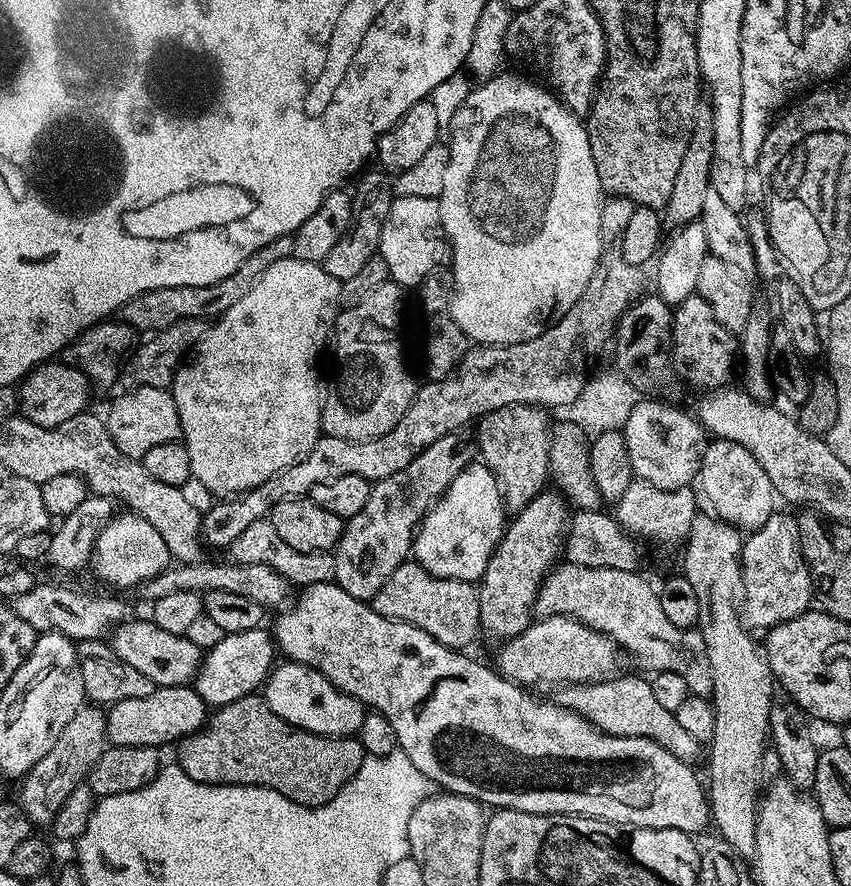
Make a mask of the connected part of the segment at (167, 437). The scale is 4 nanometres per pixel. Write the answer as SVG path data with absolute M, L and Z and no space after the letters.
M132 388L127 390L108 408L106 423L114 446L131 460L143 461L146 450L162 446L162 442L179 441L180 419L174 398L167 388Z

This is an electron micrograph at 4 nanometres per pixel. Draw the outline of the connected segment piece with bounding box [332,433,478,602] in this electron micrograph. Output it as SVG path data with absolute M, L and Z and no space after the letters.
M459 433L443 436L416 455L410 465L389 478L375 481L369 501L358 514L345 521L343 534L332 551L335 558L333 579L351 597L371 601L390 574L407 559L412 539L425 513L477 455L475 443L462 437Z

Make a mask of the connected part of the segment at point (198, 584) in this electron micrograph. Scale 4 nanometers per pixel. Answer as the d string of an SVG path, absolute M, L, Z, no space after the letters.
M227 562L228 564L182 564L177 563L170 566L162 574L158 574L143 585L142 593L145 601L151 602L158 598L166 598L166 594L178 594L182 590L199 592L201 594L210 590L227 590L230 594L242 594L242 598L250 598L250 602L258 602L265 610L280 610L289 603L288 591L290 585L288 579L282 574L278 574L274 569L261 564L238 564Z

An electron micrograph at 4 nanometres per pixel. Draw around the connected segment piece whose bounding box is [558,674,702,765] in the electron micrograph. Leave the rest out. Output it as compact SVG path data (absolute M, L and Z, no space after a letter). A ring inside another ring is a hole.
M613 675L607 680L594 680L586 684L570 684L559 689L559 703L577 712L591 722L597 730L611 736L629 736L630 738L650 738L658 742L662 750L670 750L674 758L683 764L695 765L702 756L702 745L698 738L691 736L678 722L675 712L666 710L655 697L650 683L640 676Z

